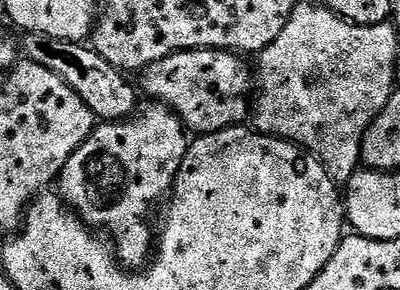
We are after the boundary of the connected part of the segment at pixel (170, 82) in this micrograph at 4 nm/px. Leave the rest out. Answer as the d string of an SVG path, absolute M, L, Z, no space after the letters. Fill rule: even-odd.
M183 50L145 67L142 71L144 90L149 94L149 99L170 107L193 135L225 130L241 125L245 121L244 117L247 119L250 114L250 102L244 97L251 86L253 89L254 74L251 69L248 71L248 66L243 61L247 62L239 53L230 50Z

